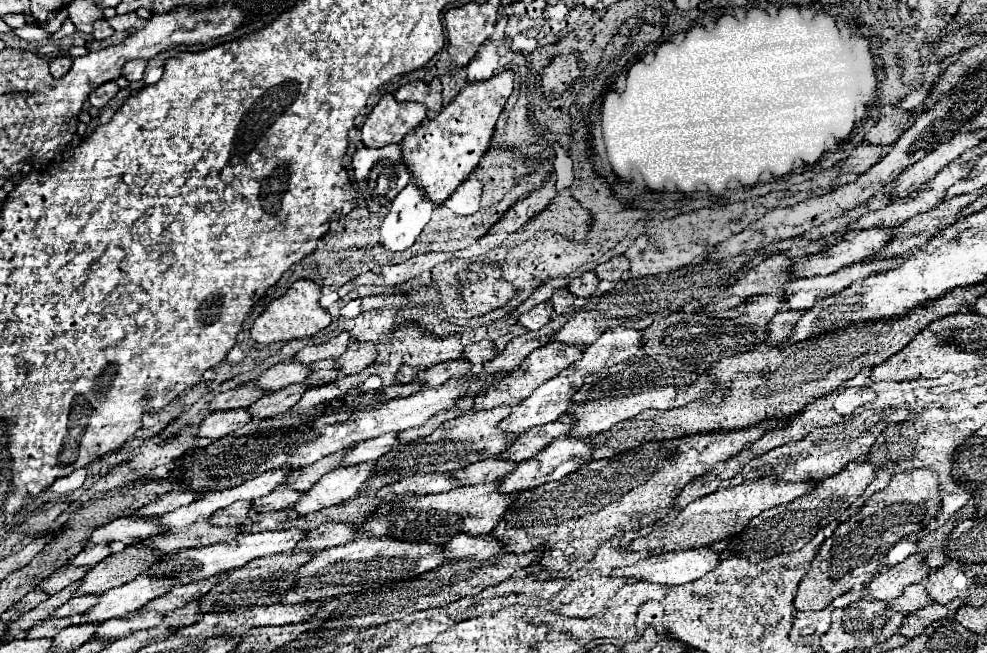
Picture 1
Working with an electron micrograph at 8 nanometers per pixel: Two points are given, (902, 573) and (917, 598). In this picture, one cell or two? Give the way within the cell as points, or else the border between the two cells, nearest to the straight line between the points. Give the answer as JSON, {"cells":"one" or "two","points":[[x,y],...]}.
{"cells":"two","points":[[887,603],[890,603],[890,601],[897,598],[897,596],[900,596],[909,584],[916,584],[924,581]]}

